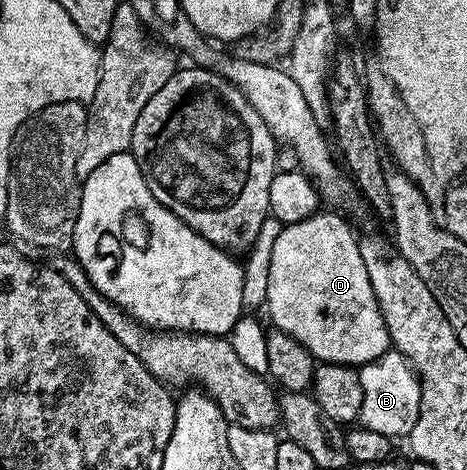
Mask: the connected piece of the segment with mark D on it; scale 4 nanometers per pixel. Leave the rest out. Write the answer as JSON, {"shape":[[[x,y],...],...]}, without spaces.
{"shape":[[[324,212],[312,214],[307,220],[282,225],[280,229],[269,250],[269,271],[265,274],[265,302],[273,321],[270,323],[287,332],[287,336],[299,340],[318,363],[334,362],[360,368],[383,356],[391,346],[389,333],[367,276],[367,264],[363,264],[359,252],[358,235],[353,235],[352,228],[339,215]]]}

